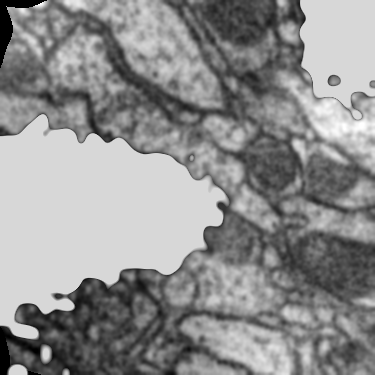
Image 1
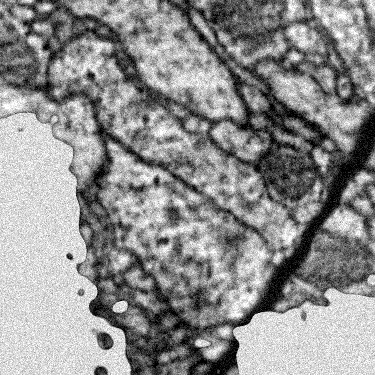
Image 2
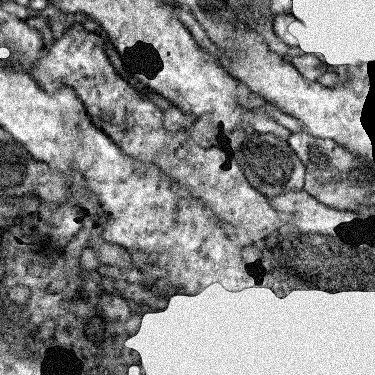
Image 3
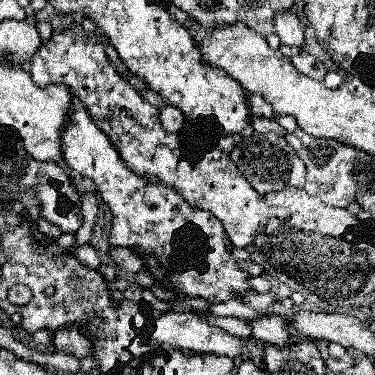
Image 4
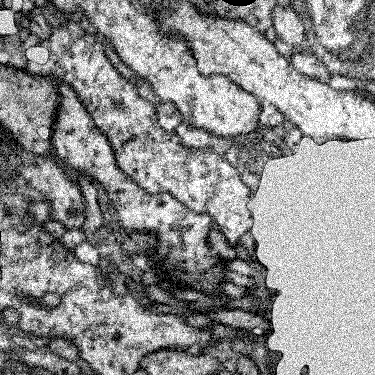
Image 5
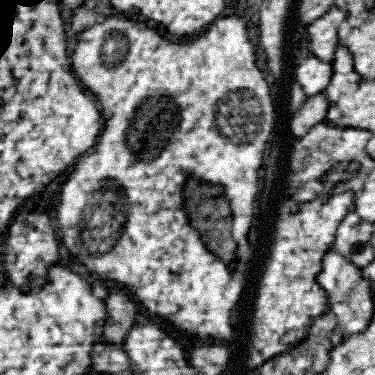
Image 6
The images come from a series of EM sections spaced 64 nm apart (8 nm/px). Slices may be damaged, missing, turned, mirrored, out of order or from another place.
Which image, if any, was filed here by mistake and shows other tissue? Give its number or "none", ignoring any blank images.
6

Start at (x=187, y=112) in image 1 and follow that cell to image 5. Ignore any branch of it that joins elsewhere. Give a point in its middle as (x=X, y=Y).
(x=169, y=117)

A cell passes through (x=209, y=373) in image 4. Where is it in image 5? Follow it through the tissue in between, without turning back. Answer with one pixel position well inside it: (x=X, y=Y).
(x=170, y=365)

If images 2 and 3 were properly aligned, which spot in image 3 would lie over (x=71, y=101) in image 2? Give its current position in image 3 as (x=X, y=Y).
(x=63, y=96)

